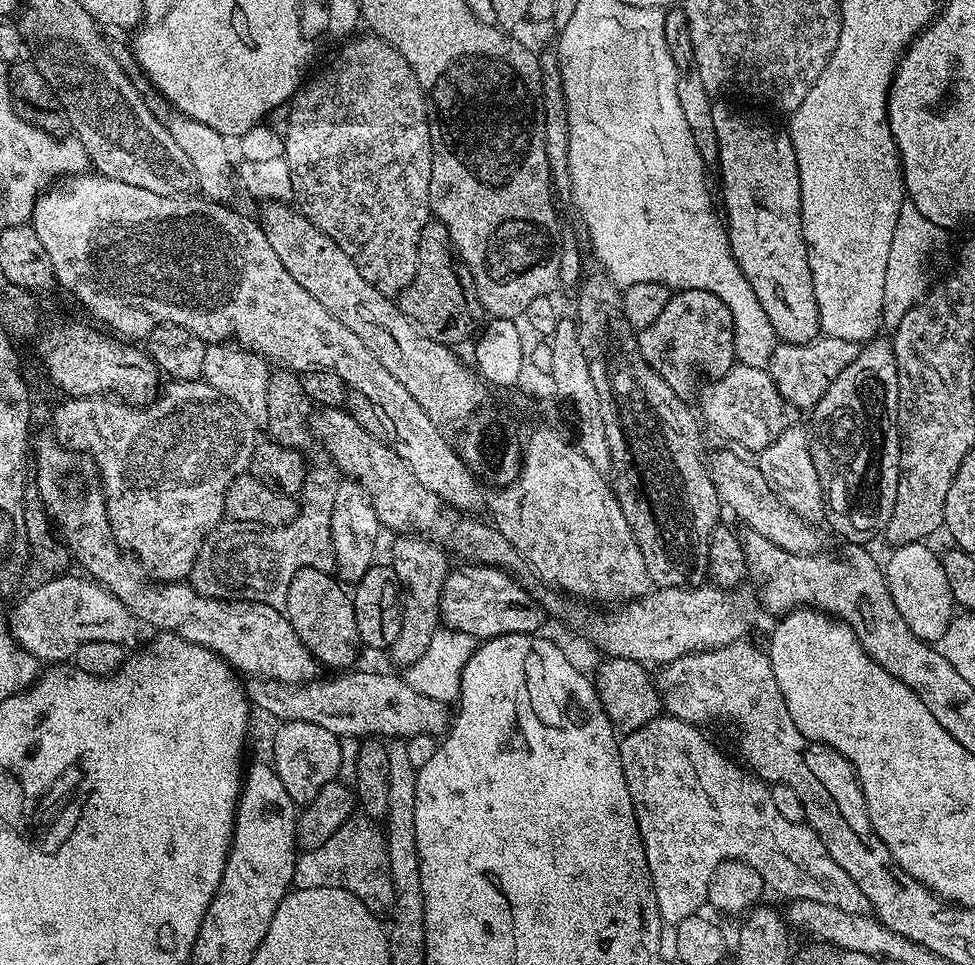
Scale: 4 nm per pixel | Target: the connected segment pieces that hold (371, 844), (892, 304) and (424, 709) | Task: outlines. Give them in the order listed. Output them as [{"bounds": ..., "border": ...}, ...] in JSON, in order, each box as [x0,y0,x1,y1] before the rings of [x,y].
[{"bounds":[293,814,396,913],"border":[[[363,814],[353,815],[342,826],[338,826],[338,830],[334,830],[334,834],[330,834],[330,838],[322,842],[322,846],[307,849],[297,859],[293,885],[296,888],[341,888],[357,896],[372,912],[391,913],[396,905],[396,894],[392,875],[388,872],[388,842],[385,833],[381,829],[379,832],[375,827],[379,828],[369,817]]]},{"bounds":[882,199,942,329],"border":[[[904,199],[898,214],[898,226],[890,241],[890,258],[886,258],[886,286],[882,290],[882,324],[885,329],[896,329],[898,322],[902,322],[902,318],[906,318],[913,306],[928,293],[928,259],[936,248],[939,236],[942,236],[941,229],[930,222],[930,218],[926,218],[912,200]]]},{"bounds":[247,670,450,738],"border":[[[348,670],[336,674],[333,680],[309,679],[307,684],[282,684],[277,680],[252,678],[247,681],[248,699],[264,712],[277,716],[277,721],[314,722],[335,736],[354,736],[357,738],[407,738],[410,736],[435,736],[447,733],[450,727],[450,712],[442,702],[420,694],[408,685],[407,679],[387,676],[384,672],[356,672]]]}]

